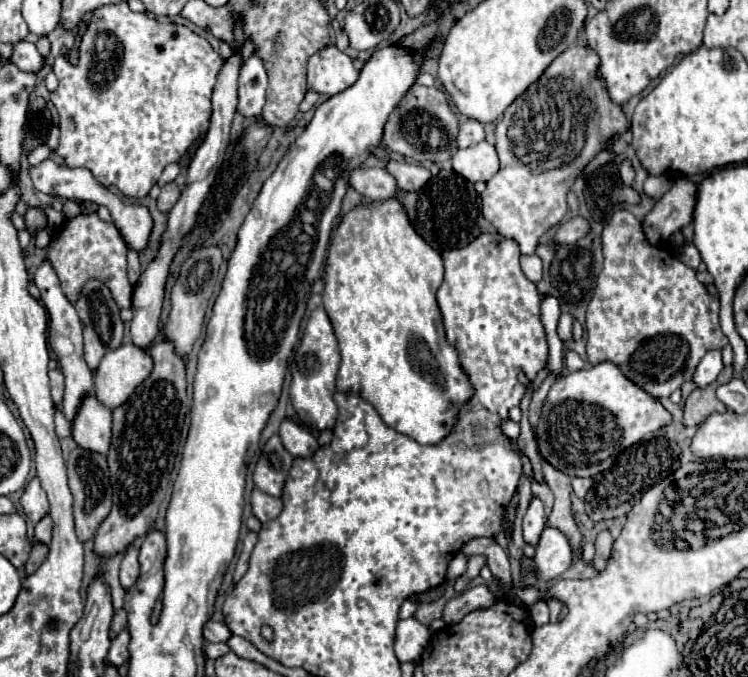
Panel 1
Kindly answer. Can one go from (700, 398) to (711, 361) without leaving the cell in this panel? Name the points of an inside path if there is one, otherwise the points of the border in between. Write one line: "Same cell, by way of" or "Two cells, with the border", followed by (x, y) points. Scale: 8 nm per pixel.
Two cells, with the border (697, 388), (707, 388), (707, 385), (710, 385), (717, 379), (724, 366)

